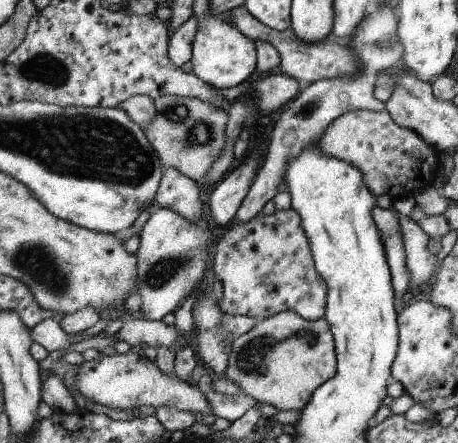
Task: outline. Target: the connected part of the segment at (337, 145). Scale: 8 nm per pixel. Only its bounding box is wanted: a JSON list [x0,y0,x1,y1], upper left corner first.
[319,108,441,199]

